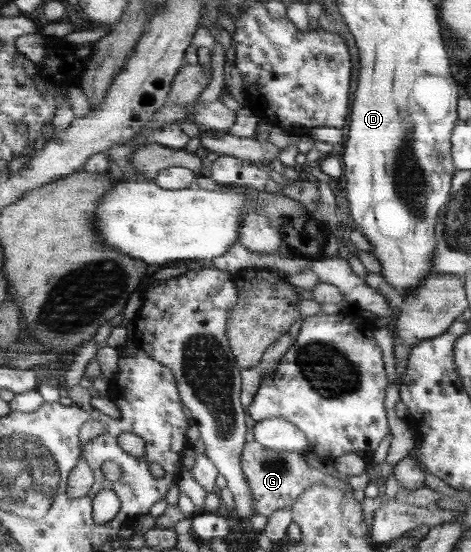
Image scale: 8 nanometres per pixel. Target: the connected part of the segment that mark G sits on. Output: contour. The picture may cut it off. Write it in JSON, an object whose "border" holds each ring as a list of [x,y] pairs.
{"border":[[[256,439],[245,445],[242,452],[243,471],[252,492],[254,510],[259,516],[270,517],[276,510],[291,509],[301,493],[315,483],[326,483],[326,485],[337,487],[346,491],[351,487],[347,483],[331,476],[329,472],[323,474],[307,464],[305,453],[301,452],[277,452],[267,450]]]}

